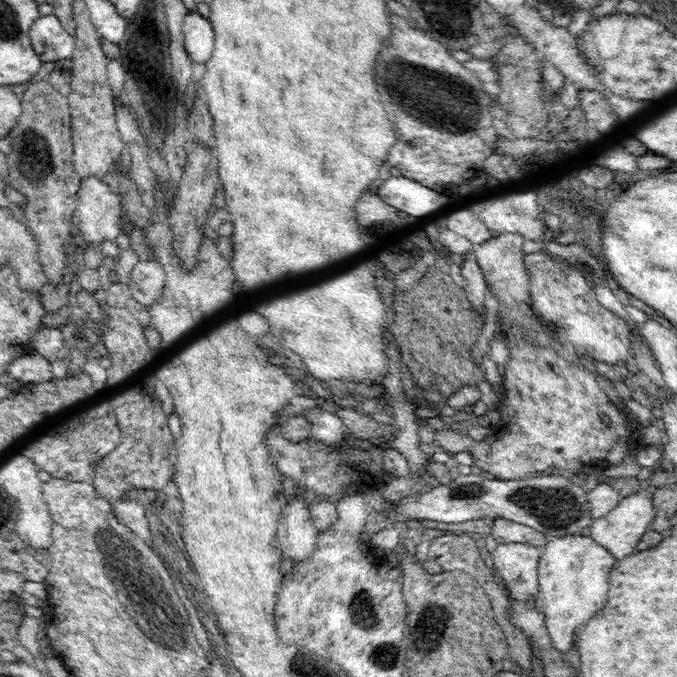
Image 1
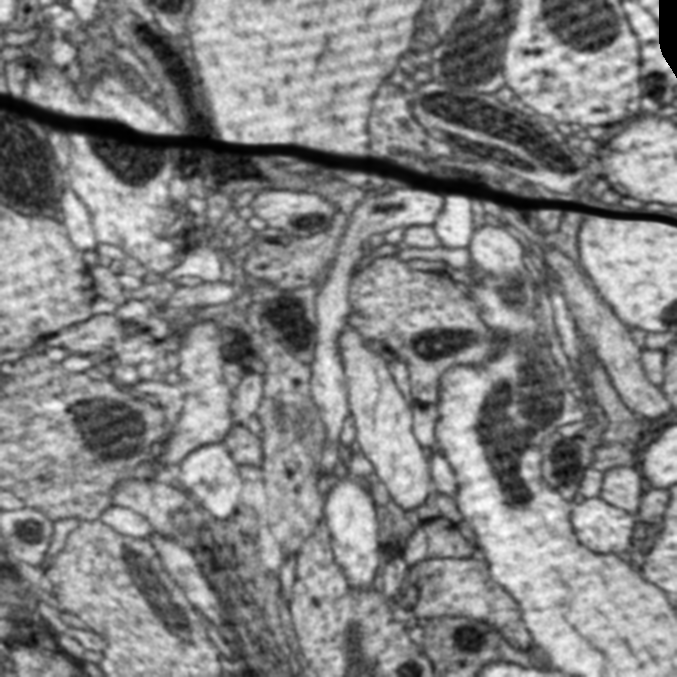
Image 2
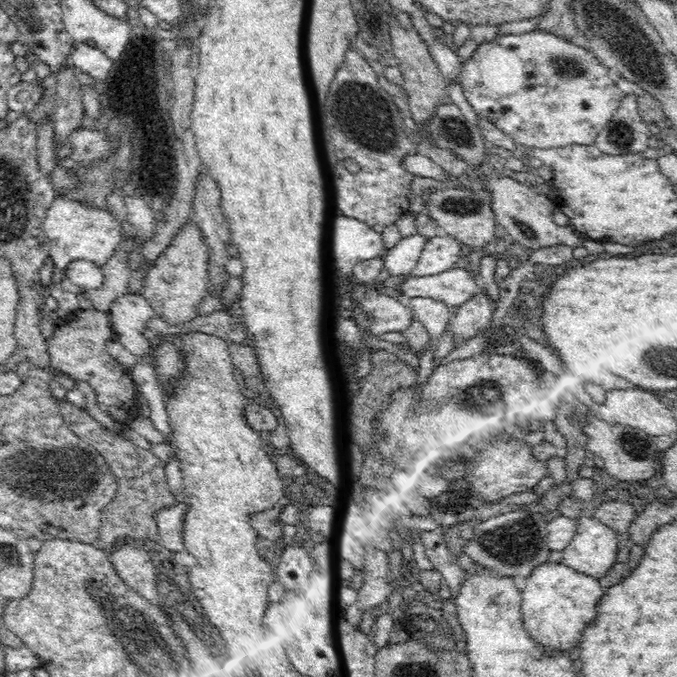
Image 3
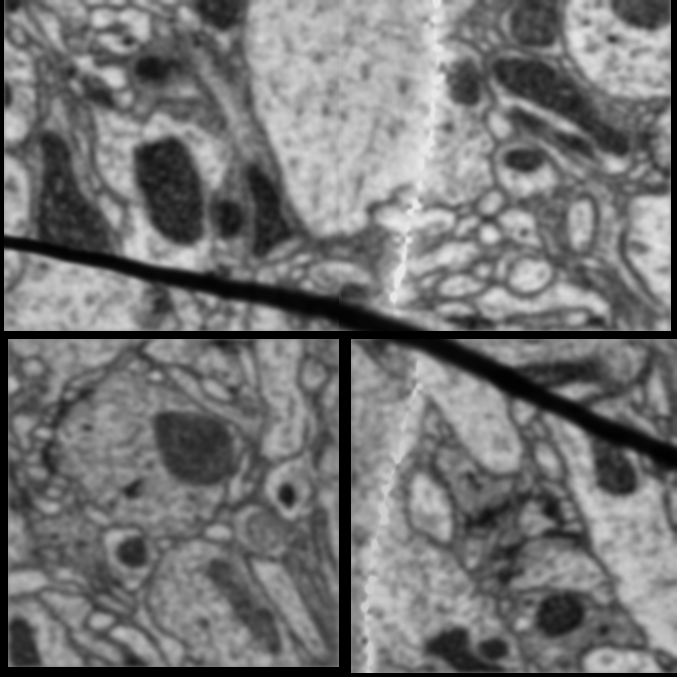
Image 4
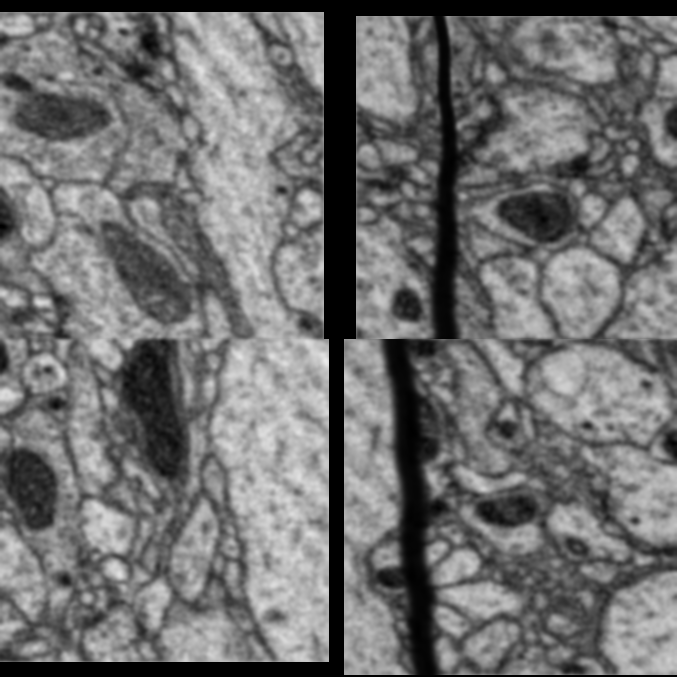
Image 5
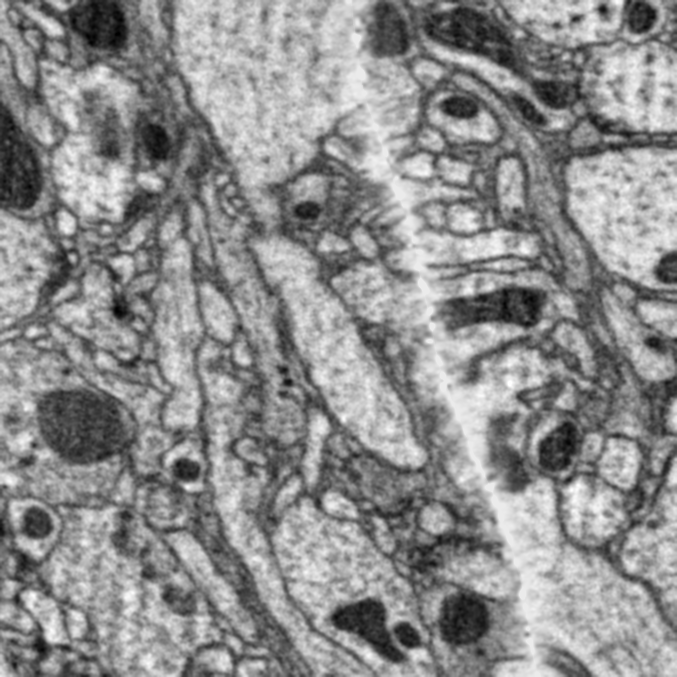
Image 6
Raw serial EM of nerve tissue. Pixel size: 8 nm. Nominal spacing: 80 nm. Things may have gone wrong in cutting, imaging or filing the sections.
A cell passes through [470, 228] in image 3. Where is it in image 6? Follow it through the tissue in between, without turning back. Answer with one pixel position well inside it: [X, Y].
[485, 128]

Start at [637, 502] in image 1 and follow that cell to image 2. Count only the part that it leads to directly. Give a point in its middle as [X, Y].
[622, 489]

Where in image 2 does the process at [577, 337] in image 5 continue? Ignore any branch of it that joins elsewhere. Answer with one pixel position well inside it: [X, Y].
[602, 528]

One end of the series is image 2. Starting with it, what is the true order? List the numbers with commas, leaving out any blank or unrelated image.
2, 4, 6, 3, 5, 1

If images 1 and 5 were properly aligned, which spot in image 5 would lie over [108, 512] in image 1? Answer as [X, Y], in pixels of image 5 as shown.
[110, 212]

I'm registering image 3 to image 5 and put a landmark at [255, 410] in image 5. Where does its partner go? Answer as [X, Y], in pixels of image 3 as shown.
[230, 105]

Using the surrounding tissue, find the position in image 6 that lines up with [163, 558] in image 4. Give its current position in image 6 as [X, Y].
[67, 531]

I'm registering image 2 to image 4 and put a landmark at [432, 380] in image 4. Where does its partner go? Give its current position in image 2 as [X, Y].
[348, 393]

